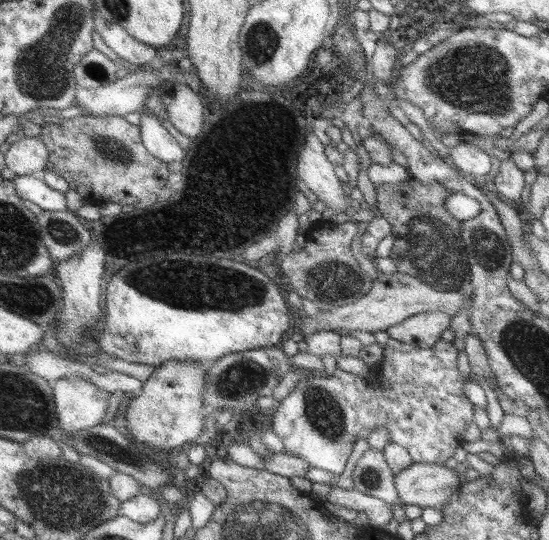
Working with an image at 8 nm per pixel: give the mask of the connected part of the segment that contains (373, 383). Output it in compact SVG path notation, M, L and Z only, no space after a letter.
M390 338L384 348L379 375L374 374L365 379L337 369L330 377L311 377L299 381L273 410L272 431L282 438L287 454L303 459L313 468L328 470L335 478L343 472L355 442L359 438L367 438L379 426L385 426L389 430L389 442L408 450L413 463L444 464L462 443L461 438L473 418L474 406L464 393L467 380L458 370L457 354L458 350L453 343L447 343L443 339L433 346L423 348Z

